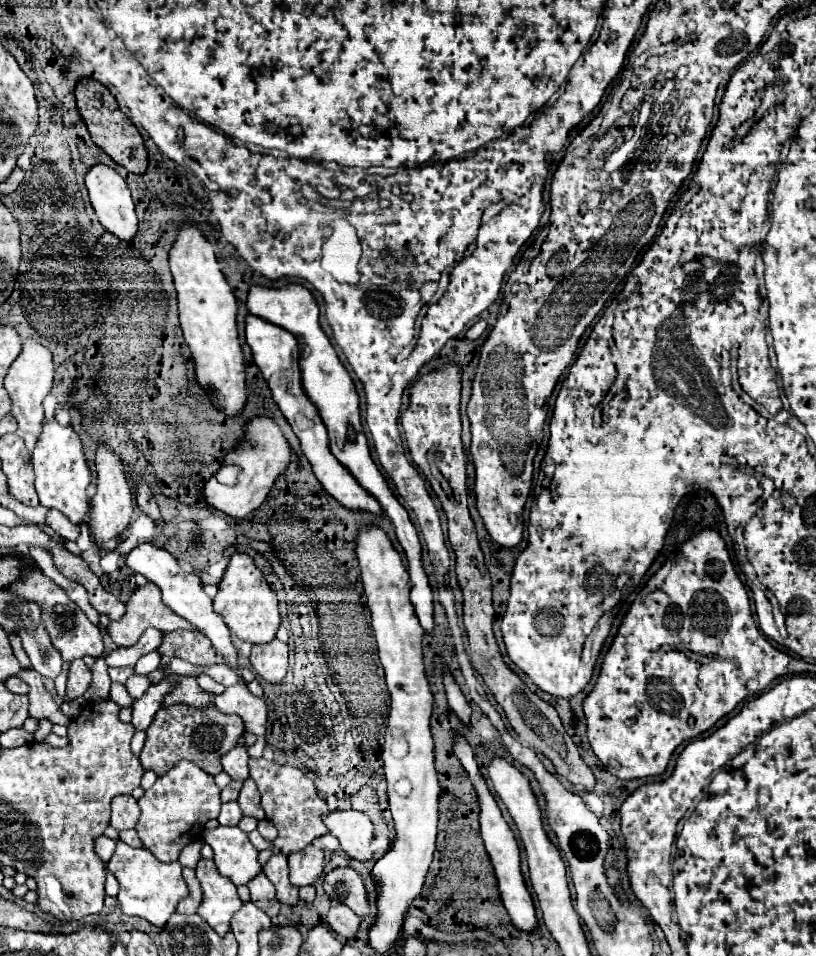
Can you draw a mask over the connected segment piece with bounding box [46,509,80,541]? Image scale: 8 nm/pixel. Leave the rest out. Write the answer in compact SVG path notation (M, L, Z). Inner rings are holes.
M50 511L48 513L48 517L46 517L46 523L60 535L60 537L64 537L64 539L72 539L72 541L76 541L76 537L80 535L80 527L78 525L72 525L70 521L68 521L68 517L64 517L60 511Z

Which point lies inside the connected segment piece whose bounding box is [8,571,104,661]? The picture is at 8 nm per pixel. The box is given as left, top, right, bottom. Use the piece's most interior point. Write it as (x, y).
(73, 636)

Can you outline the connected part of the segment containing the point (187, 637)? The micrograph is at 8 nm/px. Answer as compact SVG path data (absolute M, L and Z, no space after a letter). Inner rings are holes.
M172 631L162 635L162 643L156 649L160 653L160 669L166 669L172 659L184 659L196 667L216 665L216 653L200 637L198 631Z

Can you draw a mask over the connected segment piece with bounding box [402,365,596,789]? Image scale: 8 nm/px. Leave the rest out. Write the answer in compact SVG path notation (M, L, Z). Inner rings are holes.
M454 365L440 367L438 371L420 377L410 389L410 407L402 415L402 427L406 433L406 443L412 455L412 461L422 469L430 481L432 491L440 499L440 505L448 517L448 541L456 553L456 579L462 591L464 605L464 627L470 643L472 667L482 675L488 689L494 693L496 701L502 705L508 723L516 731L518 739L542 753L554 763L558 775L568 779L580 789L594 787L594 775L590 767L582 761L578 747L572 737L564 731L556 709L542 701L536 693L530 693L528 685L504 663L498 643L492 633L494 607L492 607L492 581L484 565L482 549L478 545L476 529L468 513L468 485L466 485L466 457L460 441L460 369Z

